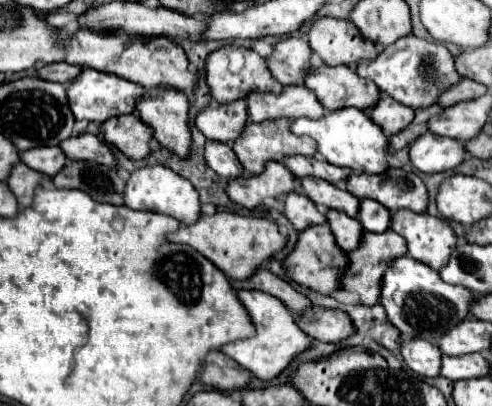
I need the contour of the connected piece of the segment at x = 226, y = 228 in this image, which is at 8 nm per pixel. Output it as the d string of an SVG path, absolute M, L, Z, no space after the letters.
M219 210L215 214L199 214L195 224L181 224L173 234L167 234L169 242L179 242L195 248L199 254L209 258L221 272L225 272L233 280L249 278L249 274L261 266L271 254L279 252L287 238L279 234L277 224L263 216L241 216L233 212Z

